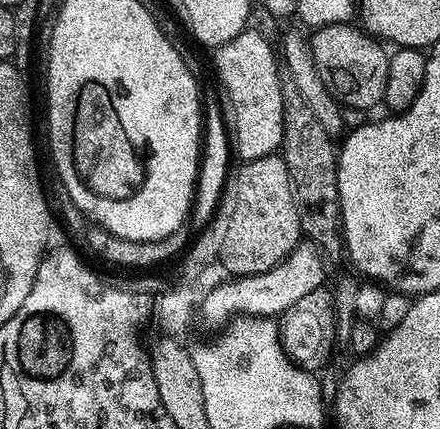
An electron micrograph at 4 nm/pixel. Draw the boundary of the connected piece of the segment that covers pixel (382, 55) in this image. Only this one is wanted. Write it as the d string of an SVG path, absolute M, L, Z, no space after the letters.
M353 23L329 24L317 29L309 37L310 53L322 81L330 88L339 104L350 110L370 110L373 104L381 105L386 95L388 78L387 49L369 32Z

